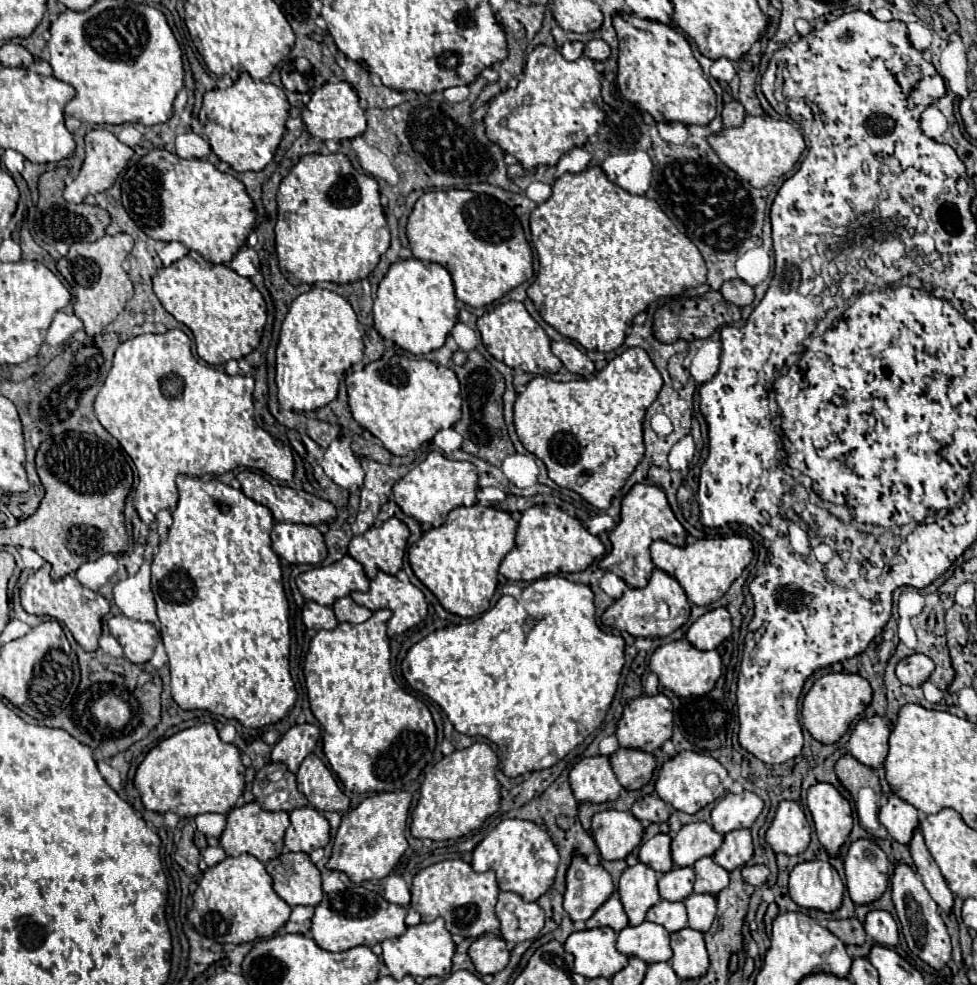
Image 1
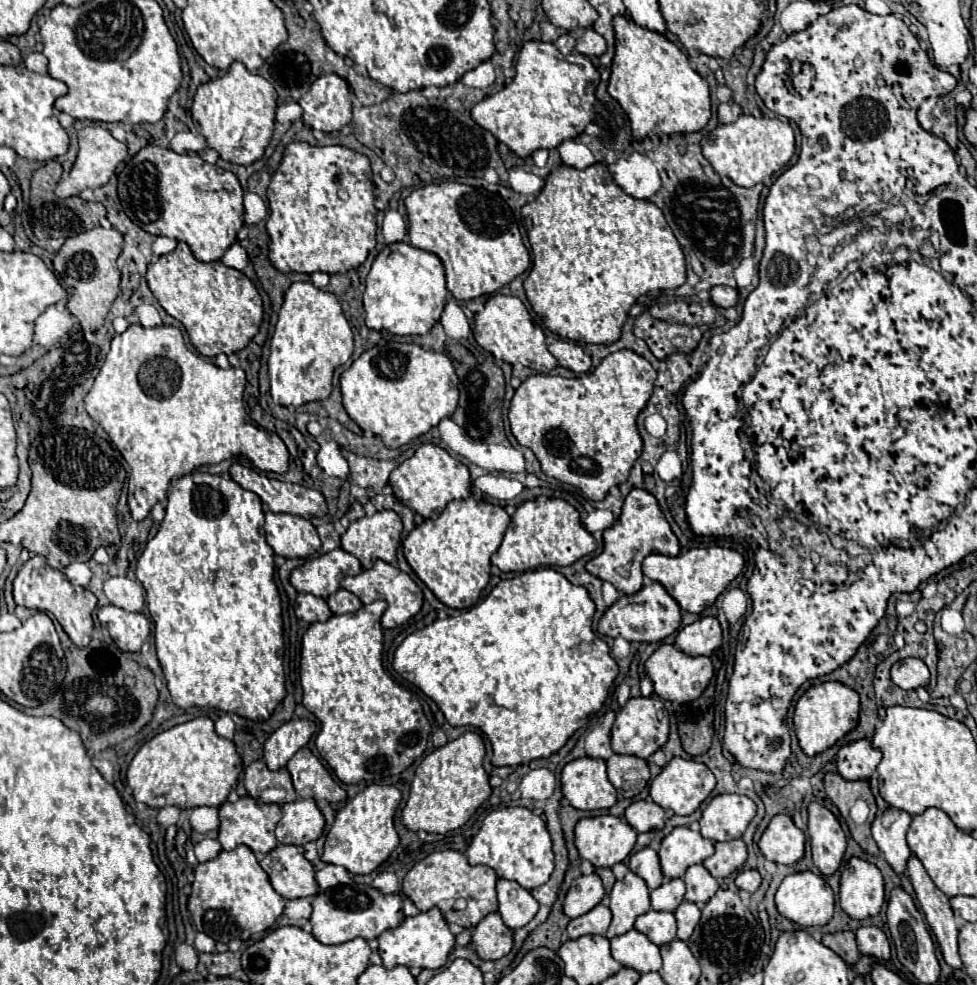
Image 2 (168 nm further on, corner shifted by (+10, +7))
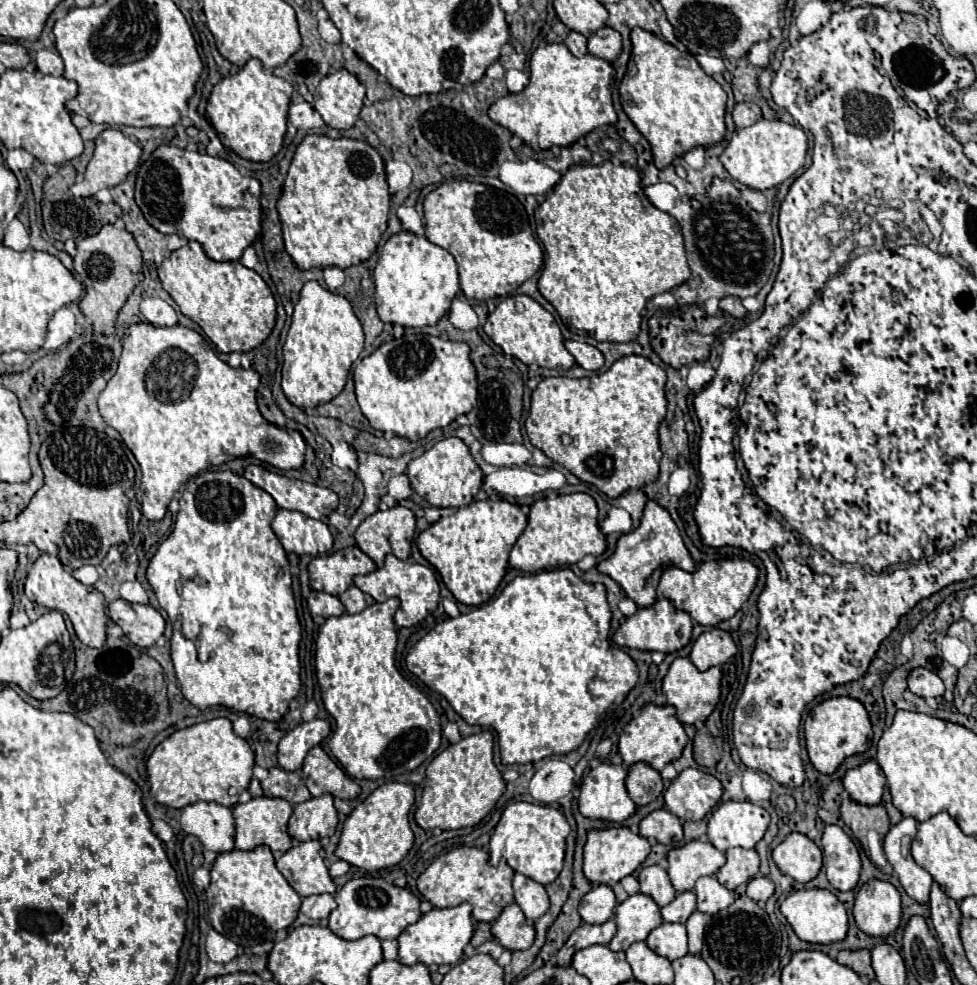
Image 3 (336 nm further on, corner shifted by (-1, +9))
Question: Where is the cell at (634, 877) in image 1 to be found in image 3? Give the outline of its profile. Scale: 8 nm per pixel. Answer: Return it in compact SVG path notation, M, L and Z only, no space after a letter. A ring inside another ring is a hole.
M632 894L616 906L618 932L610 942L612 950L626 950L632 942L644 940L648 930L654 930L660 922L660 906L648 894Z

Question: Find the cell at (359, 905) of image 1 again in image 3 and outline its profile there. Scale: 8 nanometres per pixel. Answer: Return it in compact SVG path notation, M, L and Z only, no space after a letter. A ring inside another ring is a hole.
M362 876L362 878L348 880L340 890L336 890L334 900L338 906L330 912L328 928L344 940L358 940L368 934L374 934L380 940L398 938L398 934L406 926L414 924L422 916L420 900L412 892L408 892L406 888L388 884L382 878Z

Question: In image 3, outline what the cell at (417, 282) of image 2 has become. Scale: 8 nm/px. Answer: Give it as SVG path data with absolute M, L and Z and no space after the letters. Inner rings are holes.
M410 232L394 234L380 254L374 270L376 310L382 322L400 324L404 328L422 328L436 324L448 310L460 290L458 268L452 254L424 236Z

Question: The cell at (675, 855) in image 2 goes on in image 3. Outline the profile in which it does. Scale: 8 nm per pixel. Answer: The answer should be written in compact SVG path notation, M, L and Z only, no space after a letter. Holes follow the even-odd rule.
M692 840L668 852L668 874L676 892L692 890L700 876L716 874L724 862L724 852L714 844L708 840Z

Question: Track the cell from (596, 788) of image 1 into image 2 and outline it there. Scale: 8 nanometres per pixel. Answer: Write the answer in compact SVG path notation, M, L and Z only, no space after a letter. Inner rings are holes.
M579 758L561 772L561 790L577 810L605 810L617 802L617 790L607 778L605 760Z

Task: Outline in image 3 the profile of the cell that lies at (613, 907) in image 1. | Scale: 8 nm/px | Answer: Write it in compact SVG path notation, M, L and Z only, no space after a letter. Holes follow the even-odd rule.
M614 918L602 922L602 924L580 924L570 938L566 940L566 944L560 948L558 952L558 964L568 966L572 962L572 954L576 950L582 950L586 946L592 944L608 944L612 940L612 936L616 934L616 922Z

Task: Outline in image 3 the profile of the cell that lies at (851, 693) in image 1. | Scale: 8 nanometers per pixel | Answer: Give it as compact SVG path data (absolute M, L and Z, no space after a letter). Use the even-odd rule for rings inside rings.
M850 696L828 698L810 710L808 718L804 720L804 736L806 736L810 762L814 764L814 768L822 774L832 774L846 756L864 752L870 746L872 724L870 724L868 710L860 700Z

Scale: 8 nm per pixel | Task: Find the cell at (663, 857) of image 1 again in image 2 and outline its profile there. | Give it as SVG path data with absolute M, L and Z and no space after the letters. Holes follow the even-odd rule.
M643 848L641 852L635 852L629 858L629 868L631 868L631 872L635 872L637 876L641 876L645 880L649 890L659 888L663 884L663 872L659 866L659 856L653 848Z

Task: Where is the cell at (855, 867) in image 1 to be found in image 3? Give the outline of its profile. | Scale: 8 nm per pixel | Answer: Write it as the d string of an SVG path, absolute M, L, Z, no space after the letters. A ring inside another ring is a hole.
M872 878L858 888L854 900L854 920L870 936L890 936L900 924L900 894L894 884Z

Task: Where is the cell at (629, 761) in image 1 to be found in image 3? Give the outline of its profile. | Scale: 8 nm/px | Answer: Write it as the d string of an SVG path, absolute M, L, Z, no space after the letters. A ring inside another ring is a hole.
M636 762L636 764L628 766L626 790L628 790L630 798L632 798L638 806L648 804L648 802L656 800L656 798L660 796L660 792L664 790L662 776L660 776L660 772L654 770L650 764L646 764L646 762Z

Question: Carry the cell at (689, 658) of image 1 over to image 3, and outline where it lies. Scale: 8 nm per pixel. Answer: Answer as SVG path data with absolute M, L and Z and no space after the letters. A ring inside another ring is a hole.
M678 656L670 664L670 668L662 680L662 690L668 698L668 704L672 704L676 708L676 716L680 718L680 722L696 724L696 722L704 722L710 716L710 712L714 710L714 706L720 700L720 678L722 678L722 670L718 666L712 666L706 672L700 672L690 662L690 658Z

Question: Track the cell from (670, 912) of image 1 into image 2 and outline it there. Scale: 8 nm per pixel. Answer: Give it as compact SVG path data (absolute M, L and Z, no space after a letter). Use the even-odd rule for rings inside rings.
M649 910L647 914L639 916L635 922L637 932L645 932L645 936L649 936L649 940L653 940L653 944L661 946L661 944L669 944L675 940L675 916L671 912L657 912L657 910Z

